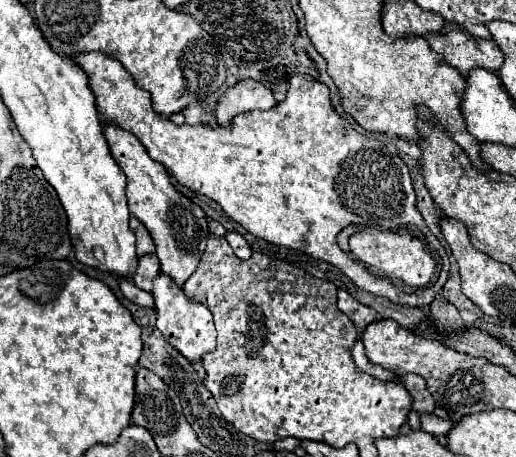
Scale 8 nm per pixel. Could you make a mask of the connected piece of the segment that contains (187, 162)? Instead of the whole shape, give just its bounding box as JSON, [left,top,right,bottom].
[70,52,448,308]

